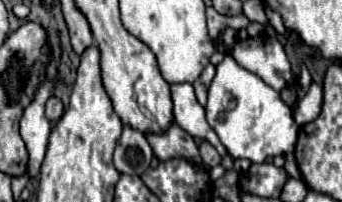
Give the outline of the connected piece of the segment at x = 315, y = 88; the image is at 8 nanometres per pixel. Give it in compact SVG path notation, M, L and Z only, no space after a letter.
M312 83L308 93L302 99L298 99L298 105L294 109L294 121L296 121L296 125L302 127L302 125L314 121L320 111L322 111L322 87Z

